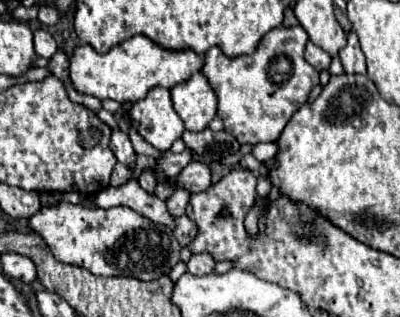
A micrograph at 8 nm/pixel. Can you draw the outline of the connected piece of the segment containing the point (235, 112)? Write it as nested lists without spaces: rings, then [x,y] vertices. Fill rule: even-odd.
[[[276,27],[268,31],[250,55],[228,59],[218,47],[204,53],[202,73],[218,97],[216,115],[224,123],[224,131],[236,137],[240,145],[276,141],[284,125],[290,121],[296,105],[308,101],[314,85],[318,85],[318,71],[304,59],[306,31],[296,27]]]

